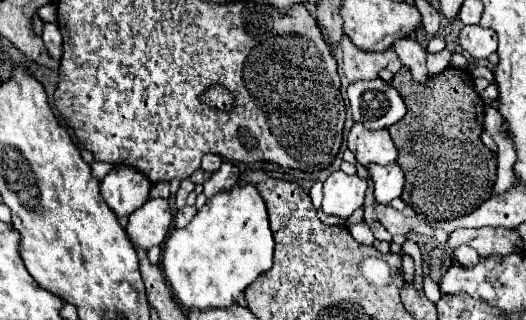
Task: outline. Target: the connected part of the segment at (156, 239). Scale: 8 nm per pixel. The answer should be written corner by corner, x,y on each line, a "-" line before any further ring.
148,199
128,217
126,233
132,243
142,249
162,245
172,227
172,211
168,199

